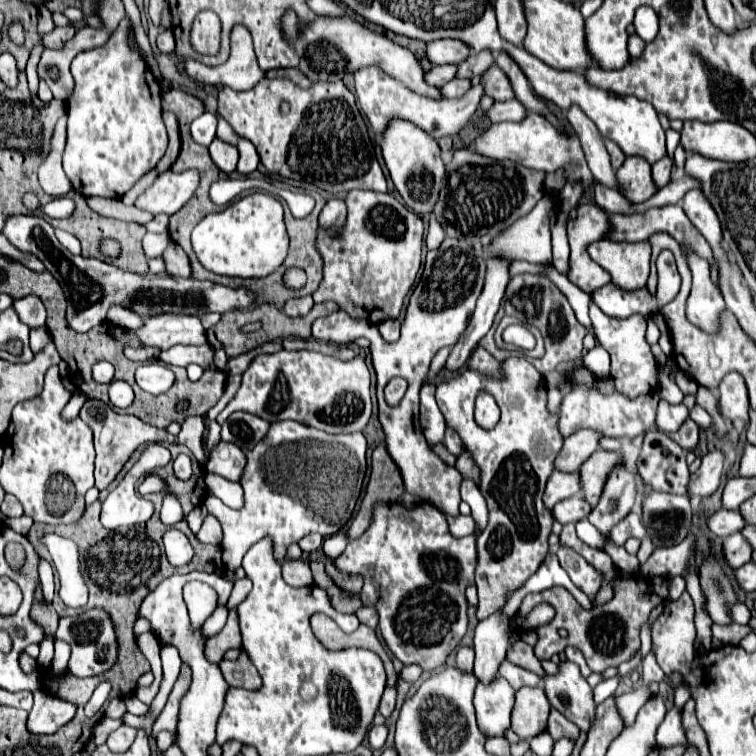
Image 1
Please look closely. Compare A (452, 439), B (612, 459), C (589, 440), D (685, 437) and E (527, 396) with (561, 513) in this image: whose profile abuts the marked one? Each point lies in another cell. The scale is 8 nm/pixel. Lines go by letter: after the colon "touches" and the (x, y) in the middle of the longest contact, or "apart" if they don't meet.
A: apart
B: touches (586, 500)
C: apart
D: apart
E: touches (553, 515)

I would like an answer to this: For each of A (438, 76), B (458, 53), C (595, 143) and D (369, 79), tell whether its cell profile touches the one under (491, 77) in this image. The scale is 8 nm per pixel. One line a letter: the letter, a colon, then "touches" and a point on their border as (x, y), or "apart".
A: apart
B: apart
C: apart
D: touches (484, 87)

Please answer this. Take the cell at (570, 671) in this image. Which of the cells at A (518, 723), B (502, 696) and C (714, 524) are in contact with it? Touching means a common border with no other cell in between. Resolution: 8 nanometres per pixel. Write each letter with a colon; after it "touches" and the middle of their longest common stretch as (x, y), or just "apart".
A: touches (547, 697)
B: apart
C: apart

